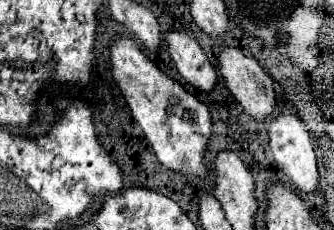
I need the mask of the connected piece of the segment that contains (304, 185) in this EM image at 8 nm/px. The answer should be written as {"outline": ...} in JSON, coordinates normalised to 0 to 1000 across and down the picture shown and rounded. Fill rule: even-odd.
{"outline":[[[844,496],[808,539],[808,652],[820,670],[820,696],[832,730],[862,765],[862,783],[880,800],[886,826],[898,826],[916,852],[934,852],[952,826],[952,722],[946,722],[946,670],[934,643],[934,609],[910,539],[880,496]]]}

